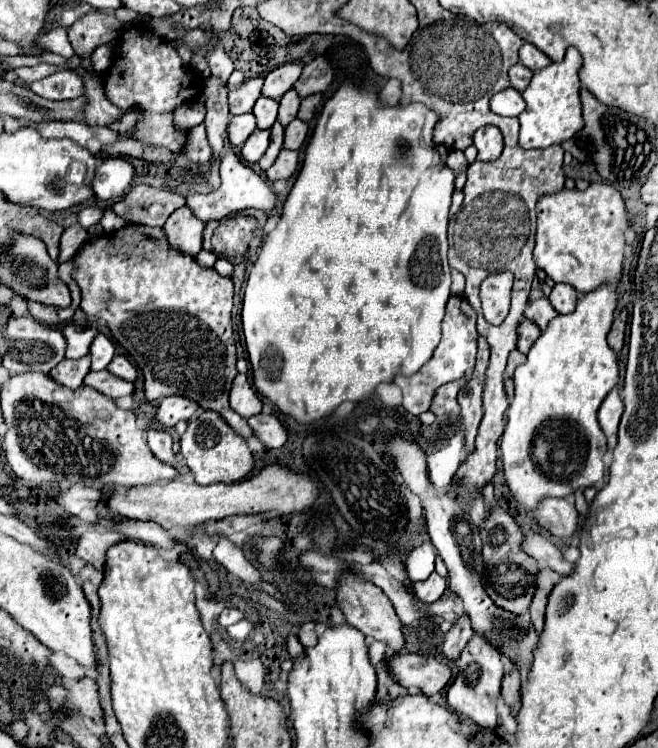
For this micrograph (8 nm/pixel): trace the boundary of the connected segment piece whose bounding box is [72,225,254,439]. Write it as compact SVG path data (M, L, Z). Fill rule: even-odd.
M124 225L122 229L118 231L112 231L112 233L104 233L104 235L98 235L98 237L92 237L84 243L84 247L72 257L72 263L74 263L74 273L72 273L72 279L80 285L82 289L82 301L80 301L80 309L86 313L86 315L92 315L92 317L100 317L106 321L110 333L112 333L112 339L124 347L128 351L128 355L132 357L132 361L142 369L142 375L144 375L144 393L146 393L146 399L148 401L160 401L168 395L182 395L182 397L190 397L192 401L196 401L202 409L206 411L218 411L218 415L244 439L252 437L252 429L248 425L248 421L244 417L240 417L238 413L234 413L234 409L230 409L230 385L234 381L234 377L238 375L236 371L236 345L234 345L234 333L232 333L232 297L234 297L234 283L230 277L222 277L218 275L214 269L206 269L206 267L200 267L196 263L194 257L186 255L186 253L178 253L166 239L166 233L164 229L150 229L148 225Z

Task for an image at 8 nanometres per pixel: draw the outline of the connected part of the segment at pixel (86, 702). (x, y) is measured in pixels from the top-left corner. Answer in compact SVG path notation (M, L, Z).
M62 679L64 689L68 691L66 701L74 703L78 709L84 709L84 713L88 711L88 719L96 719L102 721L102 709L100 709L100 701L98 701L98 689L96 689L96 681L92 679Z

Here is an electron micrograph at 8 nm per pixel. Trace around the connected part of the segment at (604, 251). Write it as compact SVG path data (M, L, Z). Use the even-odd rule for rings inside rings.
M590 183L586 191L562 189L542 195L536 205L538 229L534 263L554 283L570 283L576 291L588 293L602 283L616 283L624 261L624 231L628 229L624 201L612 185Z

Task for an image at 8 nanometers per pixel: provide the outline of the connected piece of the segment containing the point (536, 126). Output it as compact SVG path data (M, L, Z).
M524 43L520 49L520 61L528 69L536 71L530 85L522 91L522 97L526 101L526 109L518 115L518 121L520 121L518 143L520 143L520 147L522 149L540 147L542 149L542 147L550 147L554 143L562 143L562 141L570 139L584 125L582 109L580 109L580 79L578 79L578 71L582 67L582 57L580 57L578 49L568 47L564 59L558 63L552 63L540 49L536 49L530 43Z

